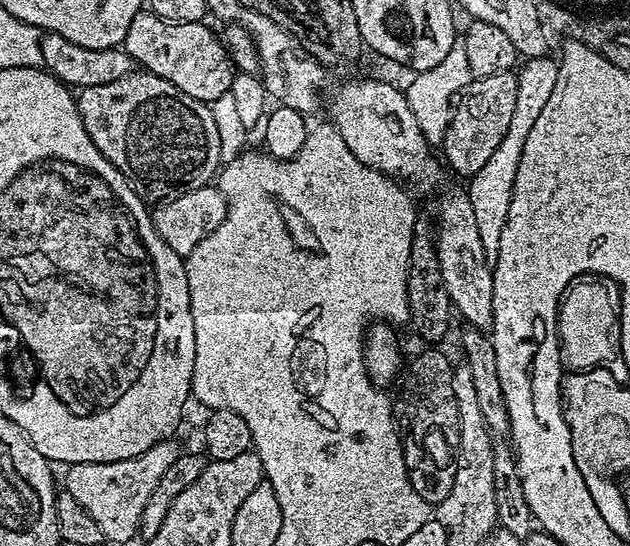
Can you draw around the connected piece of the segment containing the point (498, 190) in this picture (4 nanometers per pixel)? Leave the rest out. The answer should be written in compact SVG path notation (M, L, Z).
M519 67L517 71L517 88L515 110L508 124L508 131L504 132L504 139L499 147L492 152L492 157L480 168L480 172L469 179L466 193L472 203L478 226L498 226L498 231L504 230L504 223L508 216L508 209L512 198L512 185L515 184L516 168L519 167L520 156L523 154L524 141L532 130L532 122L526 122L526 70Z

